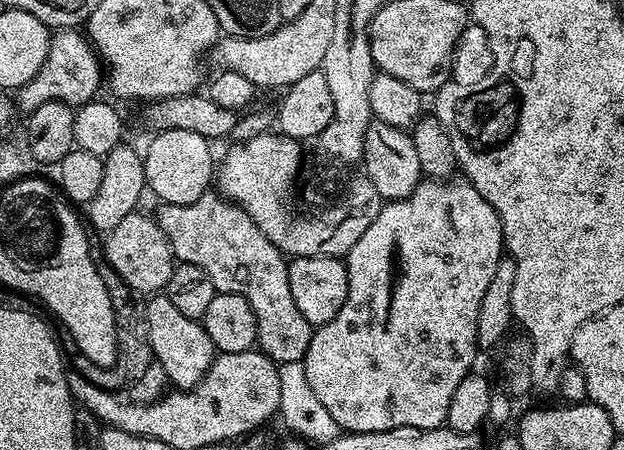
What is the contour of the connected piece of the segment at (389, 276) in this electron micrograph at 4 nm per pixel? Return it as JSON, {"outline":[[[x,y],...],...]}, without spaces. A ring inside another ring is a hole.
{"outline":[[[432,178],[421,179],[418,187],[401,200],[387,201],[381,207],[378,218],[374,218],[374,222],[370,222],[370,226],[366,226],[366,234],[362,234],[362,238],[358,238],[358,242],[354,242],[354,246],[348,251],[346,263],[348,265],[348,297],[342,306],[342,310],[338,310],[338,314],[334,314],[334,318],[330,322],[319,325],[313,331],[310,338],[310,346],[306,350],[302,361],[304,373],[306,374],[306,382],[310,382],[310,390],[314,390],[314,394],[318,397],[318,402],[322,402],[322,406],[326,406],[326,414],[330,414],[330,418],[334,418],[334,422],[338,422],[338,426],[345,433],[350,432],[385,432],[386,430],[394,430],[395,428],[414,428],[423,430],[425,428],[438,428],[447,421],[448,411],[450,410],[450,398],[454,394],[454,389],[458,387],[458,382],[462,382],[462,378],[466,378],[469,372],[473,371],[476,360],[476,352],[478,353],[478,345],[476,335],[478,334],[478,306],[482,306],[482,297],[486,294],[486,286],[490,286],[490,278],[494,278],[494,270],[498,270],[498,262],[505,255],[504,235],[502,234],[502,224],[498,218],[498,214],[494,210],[494,206],[490,206],[490,202],[486,202],[486,198],[482,198],[482,194],[478,194],[478,190],[473,186],[472,181],[467,178],[448,178],[443,182],[437,182]]]}

